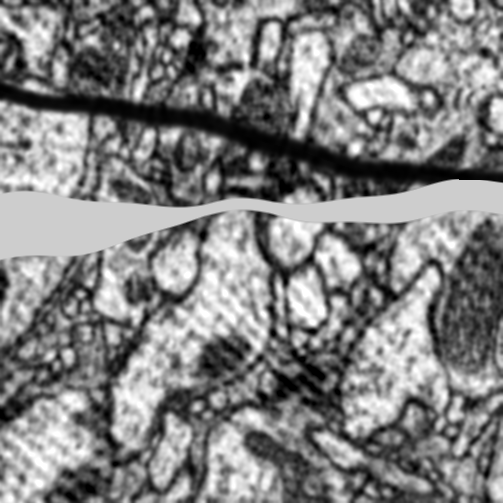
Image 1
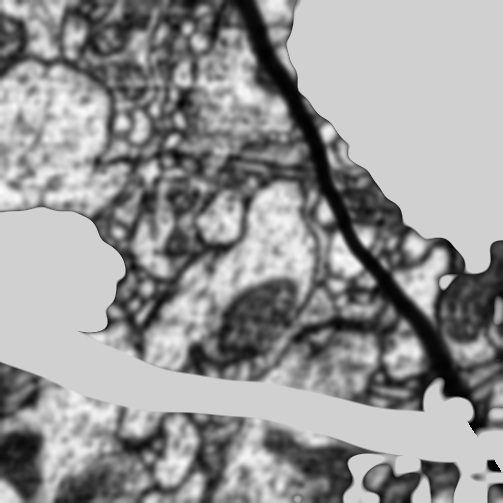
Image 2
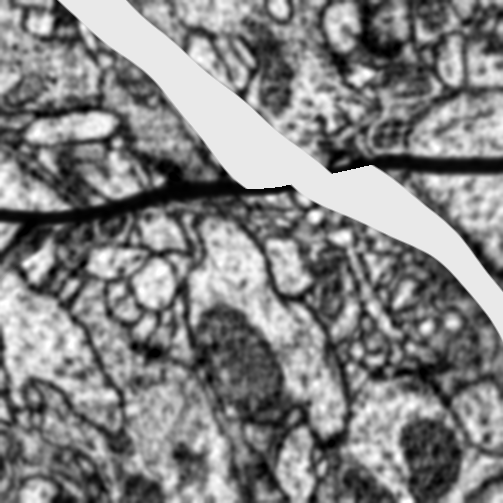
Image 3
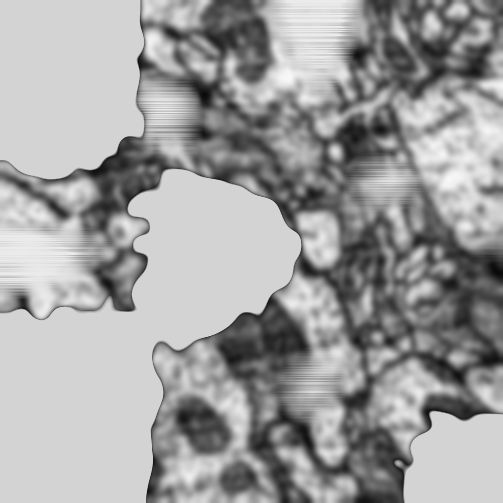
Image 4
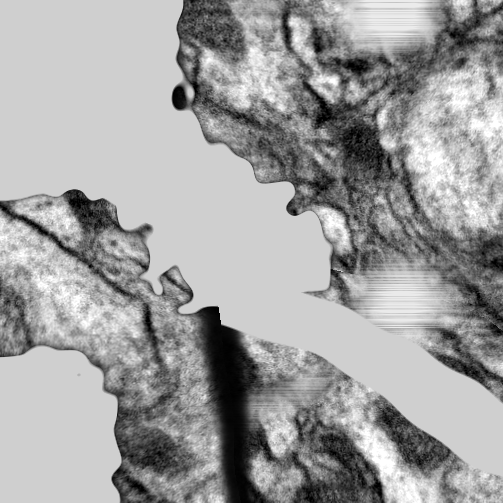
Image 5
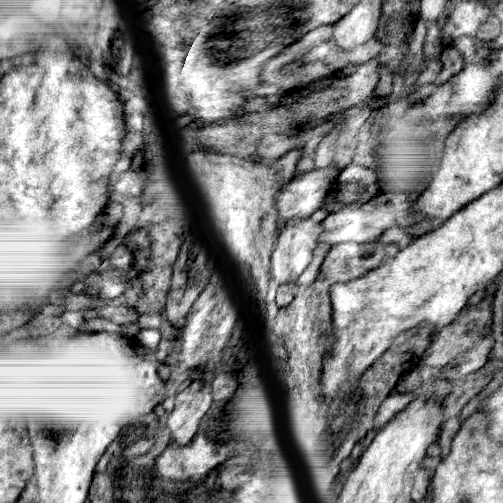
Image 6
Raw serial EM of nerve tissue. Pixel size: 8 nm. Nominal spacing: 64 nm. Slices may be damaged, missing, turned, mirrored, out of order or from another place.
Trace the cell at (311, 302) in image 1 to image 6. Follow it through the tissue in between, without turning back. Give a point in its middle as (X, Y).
(292, 249)

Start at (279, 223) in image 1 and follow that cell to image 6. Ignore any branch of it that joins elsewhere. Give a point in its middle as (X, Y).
(304, 196)

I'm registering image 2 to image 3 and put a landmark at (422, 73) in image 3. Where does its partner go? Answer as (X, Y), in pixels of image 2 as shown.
(103, 32)

